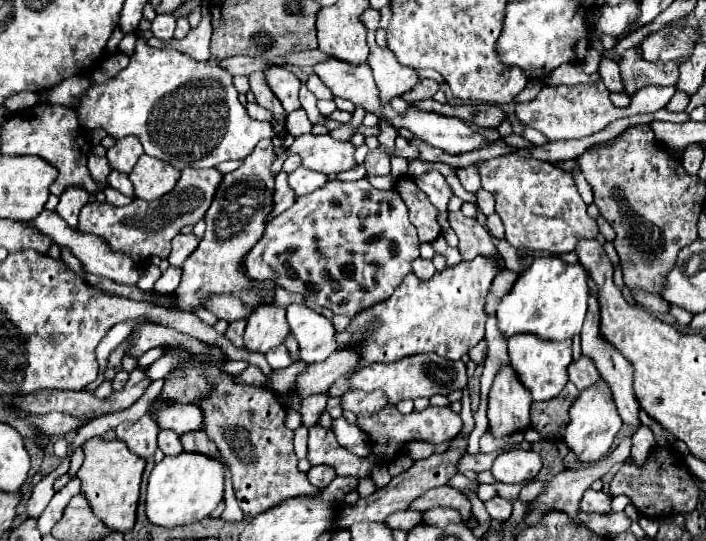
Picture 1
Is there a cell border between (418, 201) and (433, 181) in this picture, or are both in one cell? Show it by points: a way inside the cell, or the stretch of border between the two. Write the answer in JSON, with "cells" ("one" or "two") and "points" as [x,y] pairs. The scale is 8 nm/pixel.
{"cells":"two","points":[[414,178],[417,187],[429,197],[429,201],[437,208],[437,223],[440,225],[440,234]]}

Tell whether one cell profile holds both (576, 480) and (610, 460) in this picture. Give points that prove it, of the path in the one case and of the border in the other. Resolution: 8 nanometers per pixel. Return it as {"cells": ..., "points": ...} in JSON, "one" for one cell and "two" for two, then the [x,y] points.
{"cells":"one","points":[[592,472]]}

